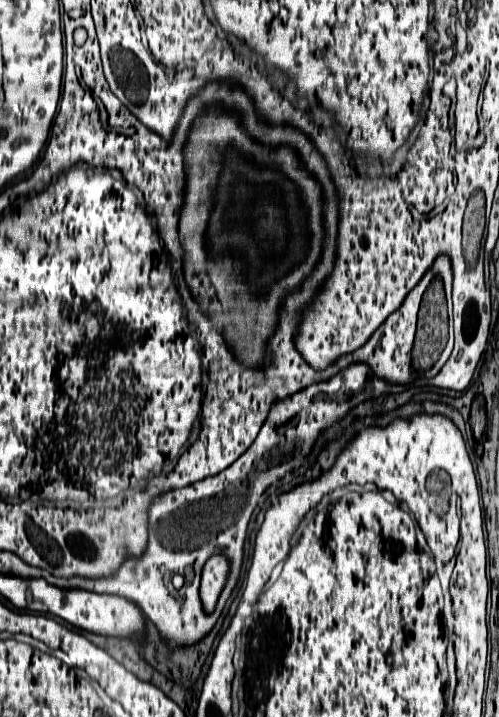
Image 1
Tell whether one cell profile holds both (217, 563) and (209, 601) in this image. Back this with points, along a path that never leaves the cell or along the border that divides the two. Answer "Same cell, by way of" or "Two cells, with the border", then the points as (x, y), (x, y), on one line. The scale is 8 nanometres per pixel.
Same cell, by way of (218, 584)

